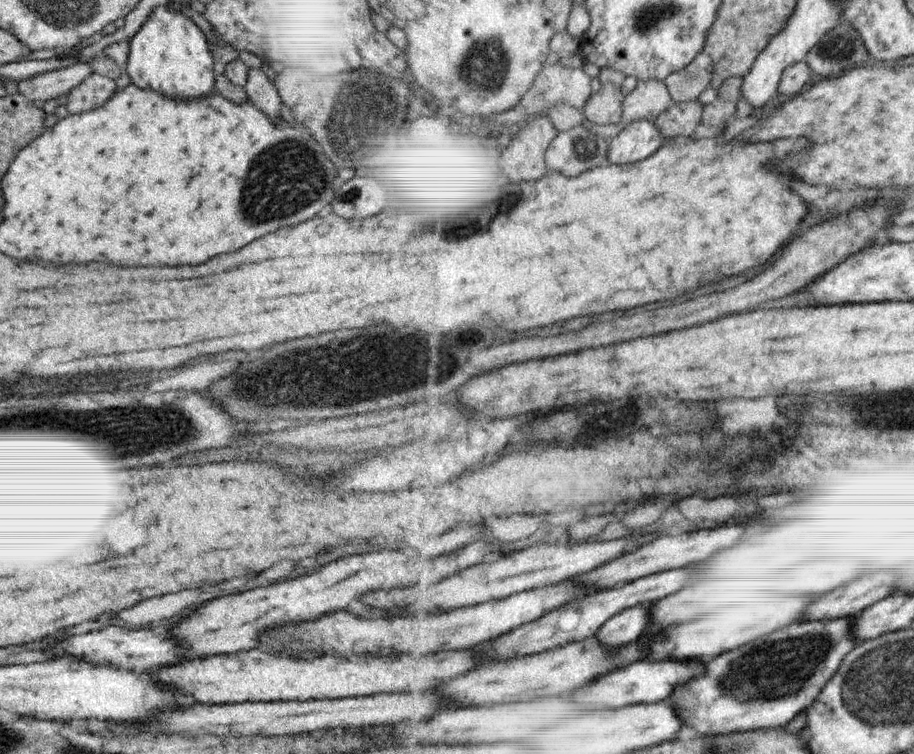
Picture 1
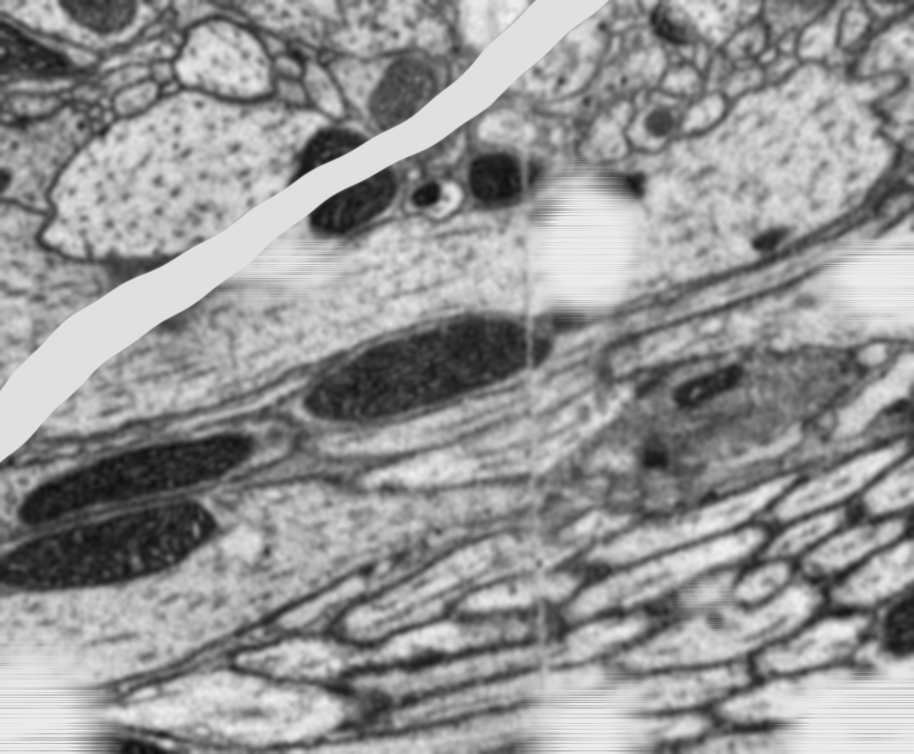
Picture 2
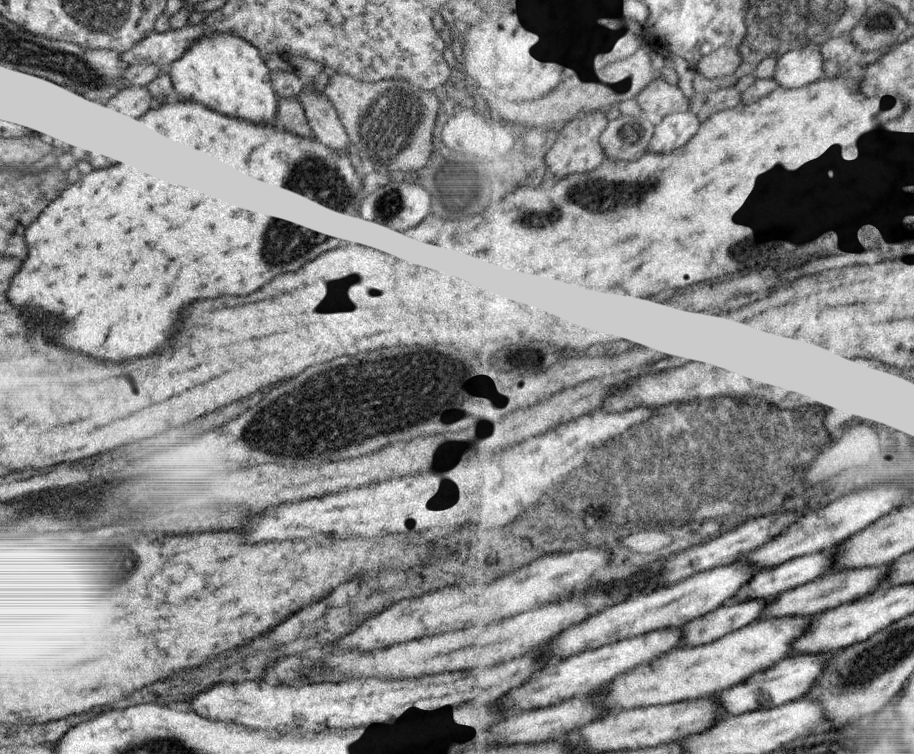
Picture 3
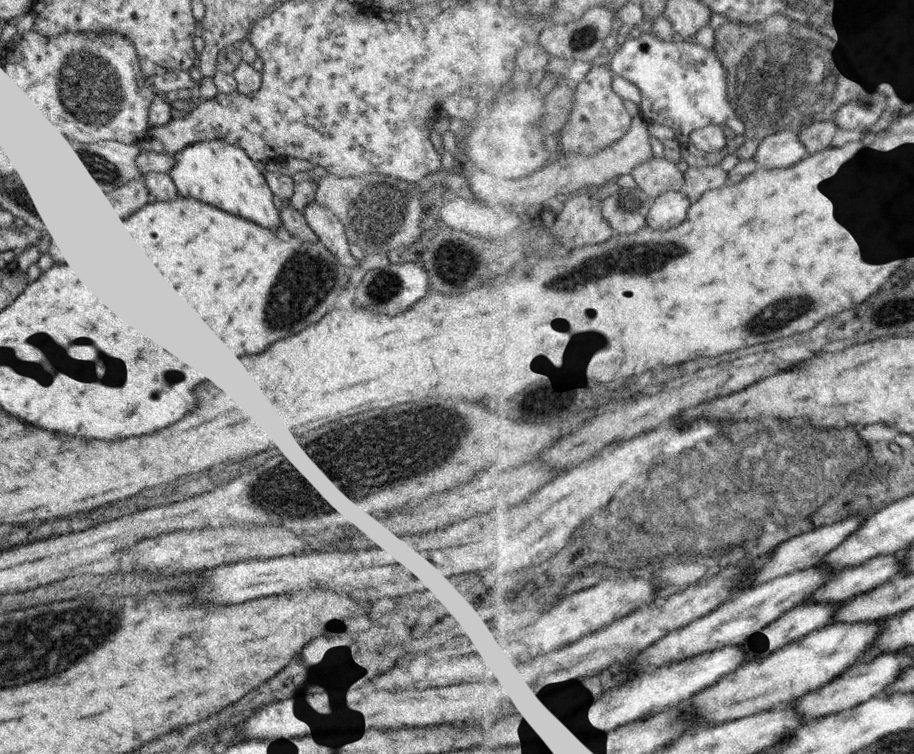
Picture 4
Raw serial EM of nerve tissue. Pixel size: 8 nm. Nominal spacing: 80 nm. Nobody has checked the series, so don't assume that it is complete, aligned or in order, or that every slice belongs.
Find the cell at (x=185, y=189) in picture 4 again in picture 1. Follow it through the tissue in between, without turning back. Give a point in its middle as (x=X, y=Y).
(x=169, y=54)

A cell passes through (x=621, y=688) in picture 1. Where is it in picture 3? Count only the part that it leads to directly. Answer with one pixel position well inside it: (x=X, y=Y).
(x=789, y=681)

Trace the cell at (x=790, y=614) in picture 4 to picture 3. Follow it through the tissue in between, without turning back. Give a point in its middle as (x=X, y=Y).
(x=712, y=628)

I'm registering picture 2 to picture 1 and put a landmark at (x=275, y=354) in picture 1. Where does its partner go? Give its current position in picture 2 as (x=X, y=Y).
(x=372, y=354)

